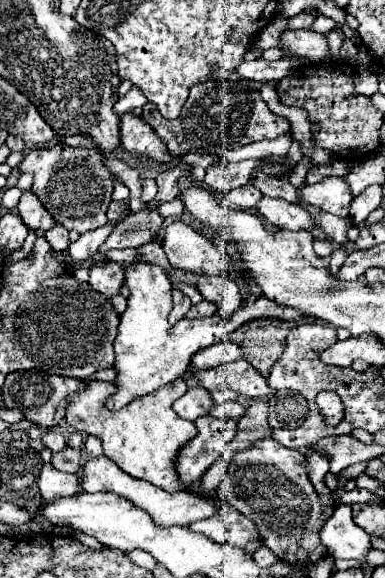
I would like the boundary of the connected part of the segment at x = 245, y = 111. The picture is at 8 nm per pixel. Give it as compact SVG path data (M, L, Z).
M203 82L203 84L195 84L191 88L189 100L185 102L185 108L181 110L181 116L177 120L165 120L159 112L157 106L147 102L143 106L143 114L141 118L157 132L159 138L163 138L169 146L169 152L179 158L185 152L197 152L197 154L221 154L227 150L235 150L241 146L247 146L251 142L259 142L259 140L271 140L277 136L283 136L289 132L289 120L281 118L277 114L273 114L269 110L269 106L263 102L259 90L247 88L247 86L239 86L239 84L225 84L225 82Z

